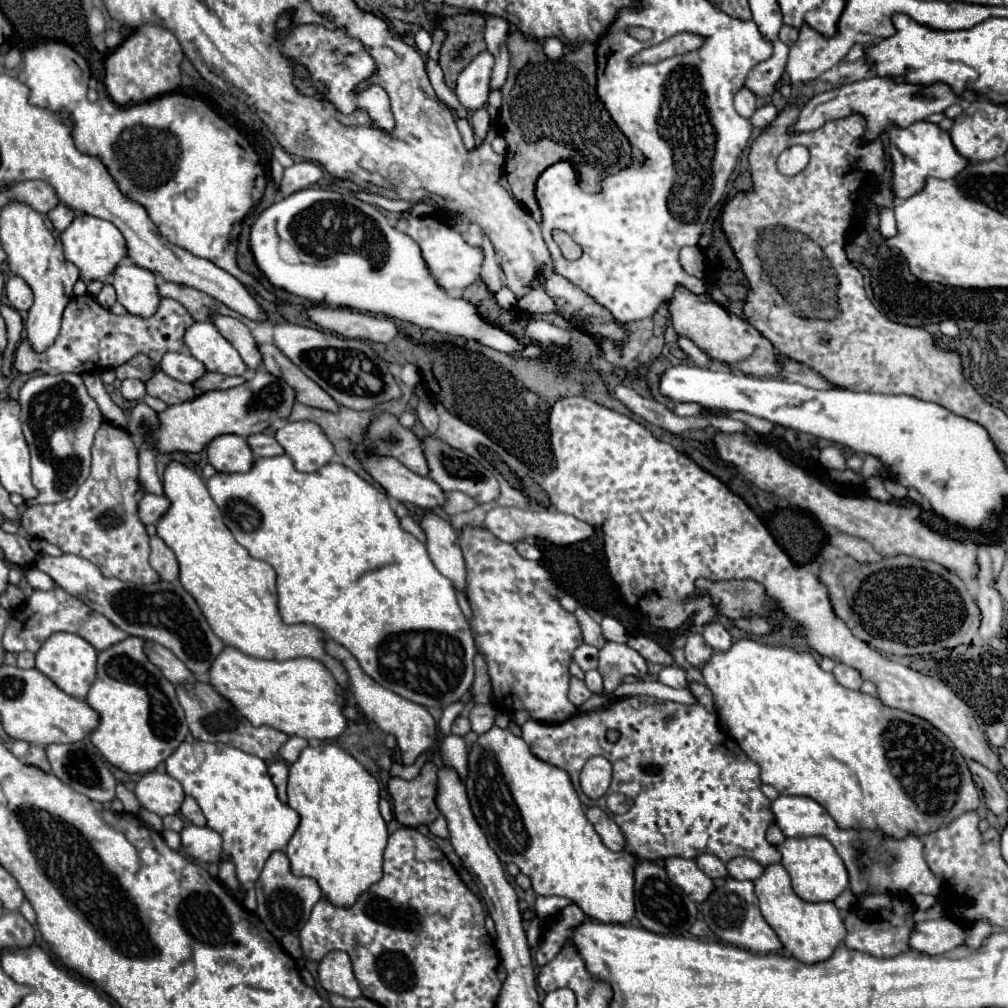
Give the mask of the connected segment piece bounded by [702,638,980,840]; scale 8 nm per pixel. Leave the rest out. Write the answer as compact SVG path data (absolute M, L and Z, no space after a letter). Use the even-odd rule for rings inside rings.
M744 638L744 640L734 642L728 652L714 652L712 658L708 660L708 664L702 668L702 676L704 676L706 686L712 690L718 718L722 722L726 722L726 726L730 730L730 736L740 744L740 748L746 752L746 756L760 766L762 782L774 786L780 794L808 796L808 798L816 800L822 808L826 808L826 812L834 818L834 822L840 828L844 828L844 830L848 830L848 828L882 830L886 838L902 840L908 834L924 836L924 834L930 834L930 832L934 832L938 828L944 828L954 818L962 816L964 812L976 810L980 806L980 794L978 794L978 790L976 790L976 786L972 782L972 776L968 772L966 760L956 750L956 746L950 742L950 738L946 738L930 722L926 722L926 720L922 720L922 718L918 718L914 714L908 714L908 712L884 706L882 702L878 702L876 696L860 694L856 690L848 690L844 686L838 686L834 676L830 672L824 672L810 652L796 652L796 650L780 648L780 646L766 646L766 644L760 644L760 642Z

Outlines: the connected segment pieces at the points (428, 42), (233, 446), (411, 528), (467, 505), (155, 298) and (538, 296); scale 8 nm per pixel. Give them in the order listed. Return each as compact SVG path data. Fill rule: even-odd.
M420 30L420 32L414 36L414 40L416 40L416 46L418 46L418 50L420 50L422 54L426 54L426 52L430 50L430 46L432 46L432 36L430 36L428 30Z
M236 434L214 438L206 452L210 464L218 472L248 472L254 464L254 454L248 442Z
M406 516L406 518L400 518L400 526L406 530L406 532L410 532L410 534L414 534L420 542L424 542L424 532L422 532L422 528L418 526L418 522L416 520L412 520L412 516Z
M446 492L446 502L442 506L442 510L448 514L448 516L454 516L458 512L464 512L464 510L472 510L476 506L476 502L462 494L462 492Z
M120 262L112 272L112 286L118 302L138 316L150 316L158 308L160 296L156 288L156 276L130 262Z
M540 278L540 286L532 288L524 298L518 300L518 306L526 312L534 314L544 314L544 312L554 312L554 302L550 296L544 294L544 278Z

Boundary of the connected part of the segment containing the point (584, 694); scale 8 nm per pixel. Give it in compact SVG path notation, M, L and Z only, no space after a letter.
M572 676L572 680L570 680L570 692L568 692L570 702L580 710L580 706L582 706L590 696L592 696L592 692L586 688L586 684L584 684L582 680L578 680L578 678Z

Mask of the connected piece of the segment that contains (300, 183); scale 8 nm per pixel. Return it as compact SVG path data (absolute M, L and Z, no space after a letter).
M296 162L288 168L284 168L284 176L280 180L278 192L282 196L290 196L302 188L316 184L320 178L322 178L320 166L316 166L314 162Z

